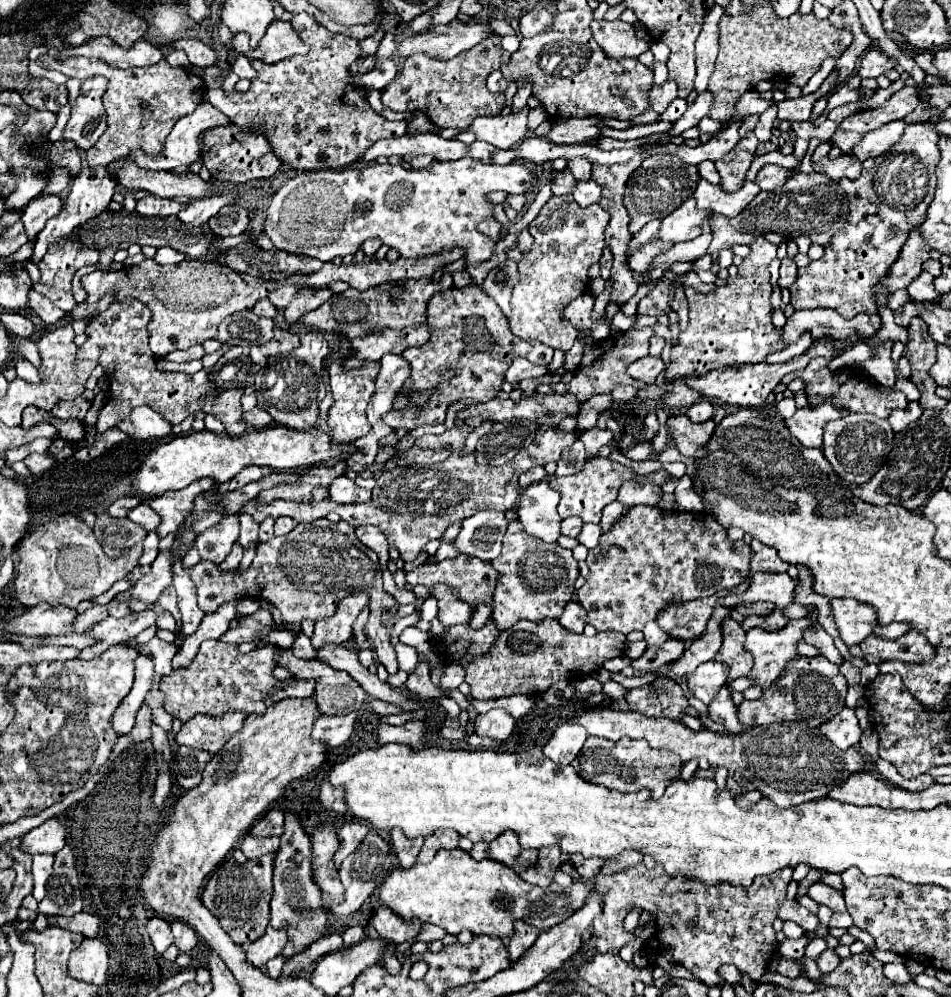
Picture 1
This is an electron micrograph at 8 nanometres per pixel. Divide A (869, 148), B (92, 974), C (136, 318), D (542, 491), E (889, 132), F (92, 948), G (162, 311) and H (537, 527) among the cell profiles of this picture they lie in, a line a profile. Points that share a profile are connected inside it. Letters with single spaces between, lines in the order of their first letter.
A E
B F
C
D H
G

